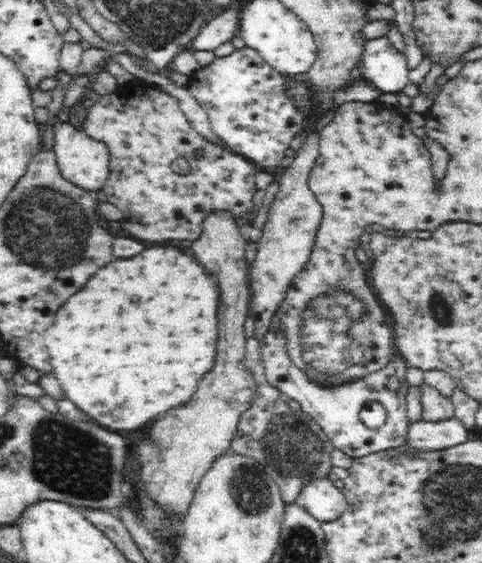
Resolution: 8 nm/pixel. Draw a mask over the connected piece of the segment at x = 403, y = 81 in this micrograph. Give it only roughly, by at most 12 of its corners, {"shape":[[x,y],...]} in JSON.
{"shape":[[387,34],[365,40],[362,78],[382,93],[409,84],[404,53]]}

